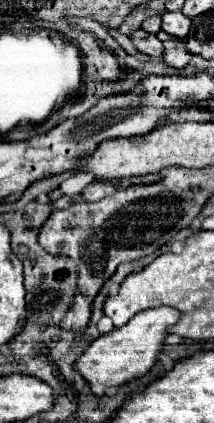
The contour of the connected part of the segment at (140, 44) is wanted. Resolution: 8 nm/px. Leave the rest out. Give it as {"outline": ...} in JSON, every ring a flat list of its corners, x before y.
{"outline":[[138,29,138,31,134,31,134,33,130,35,130,39,132,39,136,51,140,51,140,53,144,53,144,55,154,55,154,57,162,59,164,47,162,47,162,41,160,41,156,35]]}

